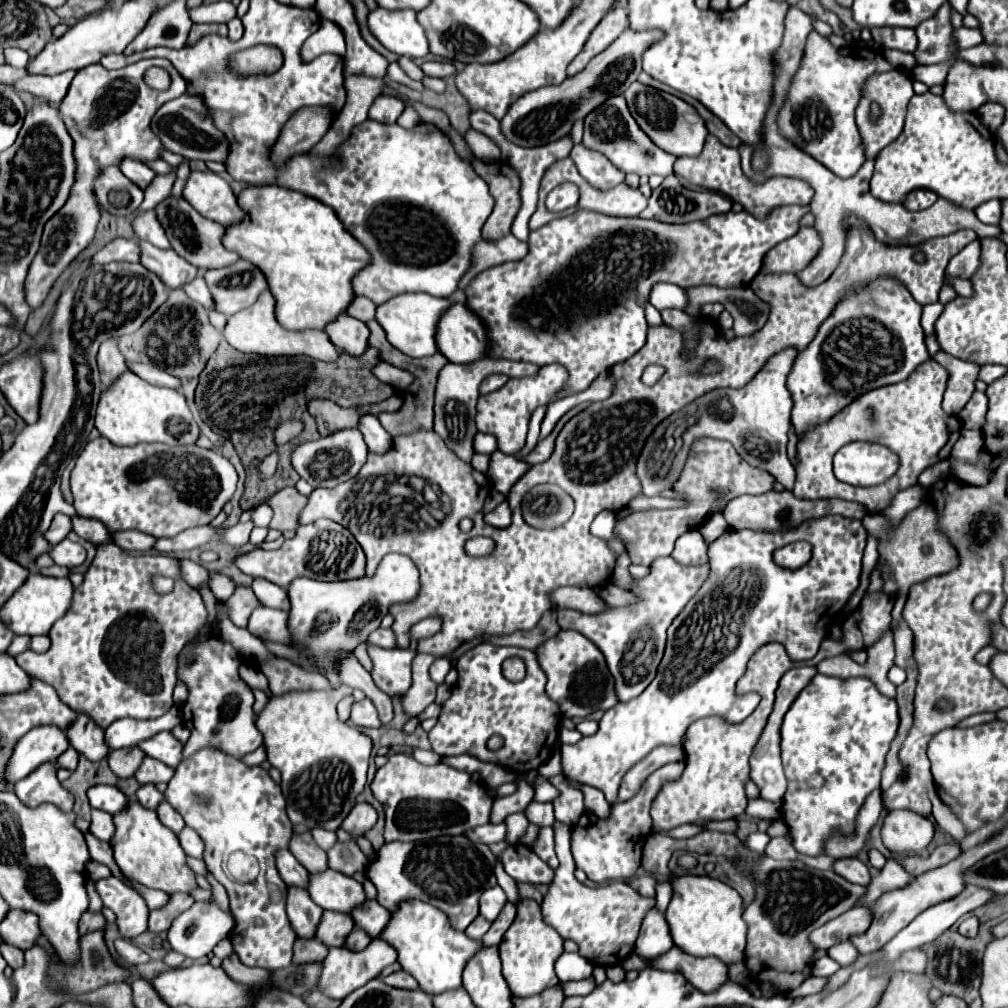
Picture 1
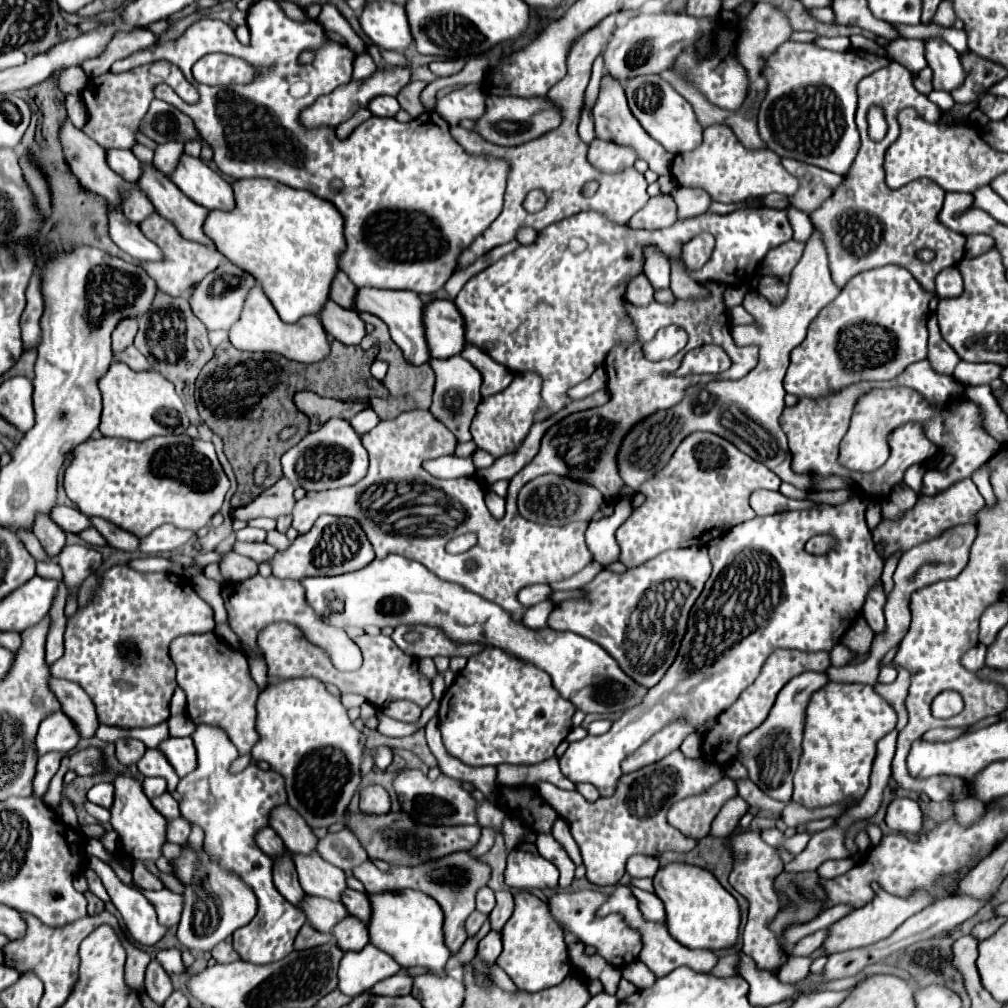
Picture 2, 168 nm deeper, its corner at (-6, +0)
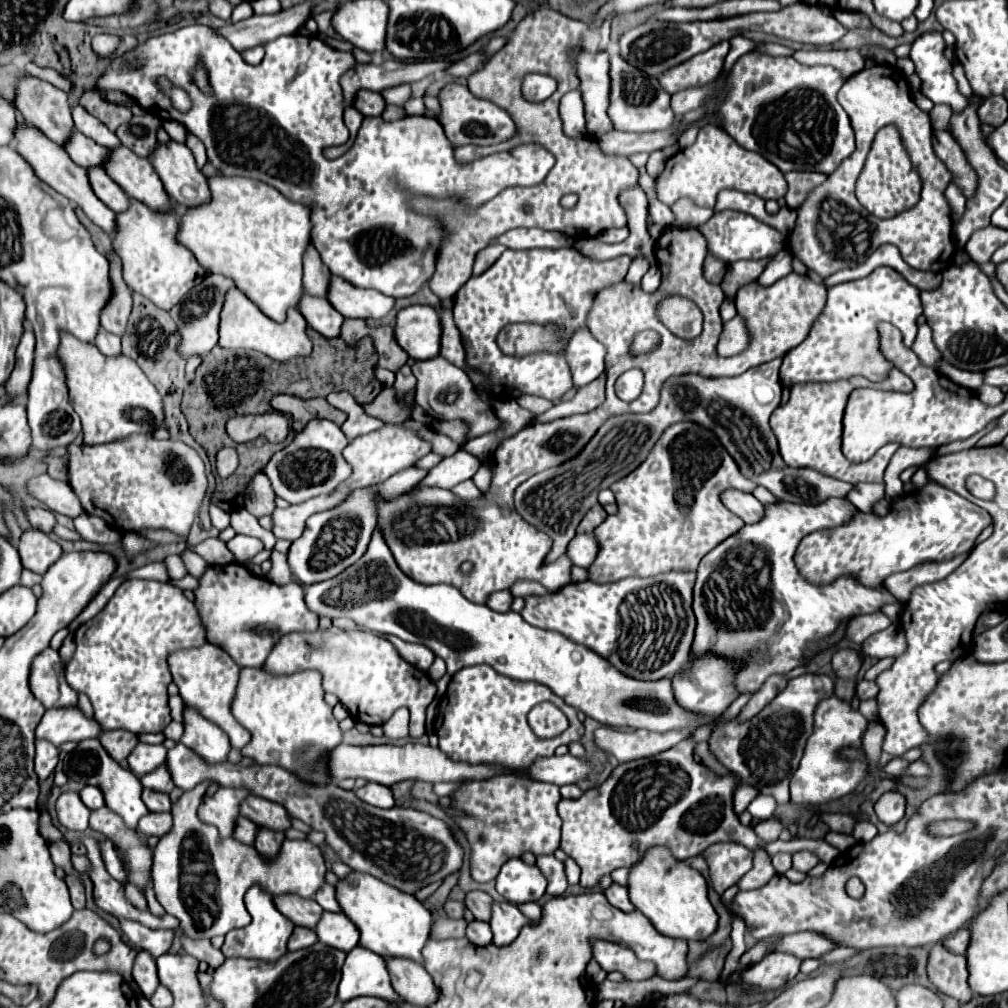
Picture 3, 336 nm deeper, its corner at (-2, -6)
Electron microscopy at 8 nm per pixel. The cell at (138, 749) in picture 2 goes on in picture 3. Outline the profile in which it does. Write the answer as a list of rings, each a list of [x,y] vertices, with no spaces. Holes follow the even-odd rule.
[[[102,731],[102,735],[98,737],[100,743],[104,745],[104,749],[110,753],[110,757],[118,763],[122,763],[138,745],[138,737],[130,731]]]

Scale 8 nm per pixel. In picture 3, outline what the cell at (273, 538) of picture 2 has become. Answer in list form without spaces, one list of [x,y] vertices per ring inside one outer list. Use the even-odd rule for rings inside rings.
[[[272,549],[270,561],[272,561],[272,569],[270,569],[270,573],[268,573],[268,579],[270,579],[272,583],[286,585],[286,583],[292,579],[290,569],[288,569],[288,563],[286,563],[286,555],[280,553],[280,551],[276,551],[276,549]]]

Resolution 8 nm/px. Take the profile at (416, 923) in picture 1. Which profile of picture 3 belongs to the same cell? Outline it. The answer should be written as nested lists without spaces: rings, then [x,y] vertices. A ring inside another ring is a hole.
[[[356,871],[336,885],[336,897],[344,915],[350,917],[352,923],[358,927],[362,947],[386,959],[402,957],[402,959],[412,959],[416,963],[424,963],[422,947],[430,937],[432,913],[414,895],[398,891],[392,885],[378,881],[372,875]]]

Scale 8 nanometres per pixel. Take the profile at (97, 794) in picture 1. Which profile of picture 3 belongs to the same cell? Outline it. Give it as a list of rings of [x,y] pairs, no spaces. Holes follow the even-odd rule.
[[[84,787],[80,791],[80,797],[82,797],[84,805],[88,805],[88,809],[92,809],[92,811],[104,807],[104,795],[98,787]]]

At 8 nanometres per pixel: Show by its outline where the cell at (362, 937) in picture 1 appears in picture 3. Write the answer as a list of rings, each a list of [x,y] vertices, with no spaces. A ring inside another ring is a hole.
[[[324,913],[316,927],[316,933],[320,943],[342,949],[346,953],[352,951],[360,939],[360,931],[356,929],[356,925],[342,913]]]

